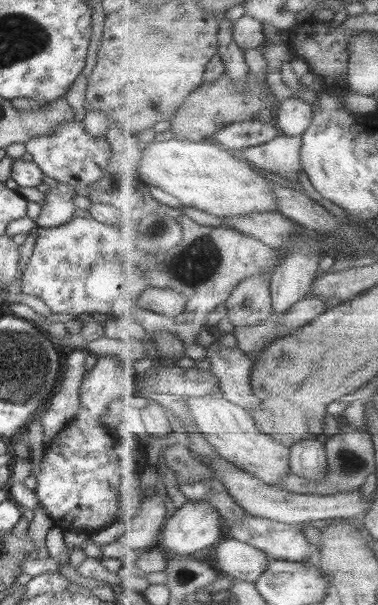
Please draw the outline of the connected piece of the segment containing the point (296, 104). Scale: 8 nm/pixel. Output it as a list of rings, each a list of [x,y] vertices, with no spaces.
[[[291,97],[279,106],[278,125],[285,135],[303,136],[312,127],[314,105],[302,98]]]

